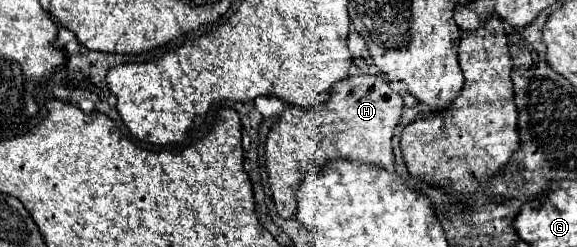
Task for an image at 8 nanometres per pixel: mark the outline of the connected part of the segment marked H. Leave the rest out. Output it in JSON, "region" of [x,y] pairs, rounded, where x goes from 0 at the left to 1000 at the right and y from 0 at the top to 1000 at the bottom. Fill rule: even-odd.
{"region":[[[643,296],[605,312],[594,336],[577,344],[574,368],[574,401],[542,441],[497,425],[490,474],[463,547],[459,644],[466,684],[466,741],[480,862],[490,887],[511,879],[515,749],[542,676],[560,676],[563,660],[601,644],[653,668],[667,692],[685,692],[678,563],[698,457],[695,385],[674,352],[671,320]]]}

